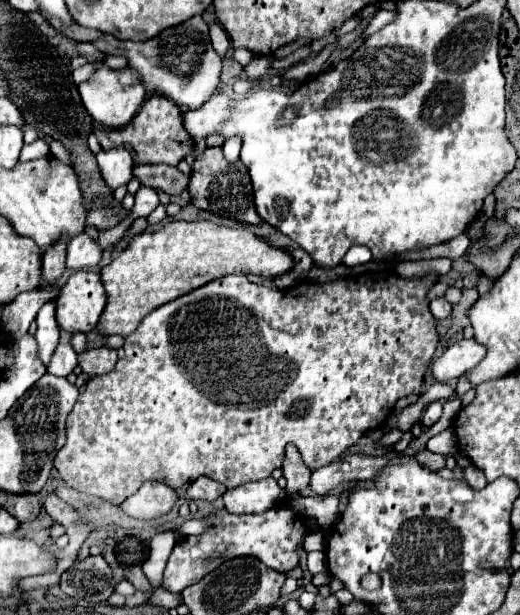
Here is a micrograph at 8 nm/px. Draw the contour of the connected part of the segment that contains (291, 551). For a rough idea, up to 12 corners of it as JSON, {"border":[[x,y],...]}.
{"border":[[210,512],[178,540],[162,586],[174,594],[232,558],[284,574],[300,562],[306,516]]}

